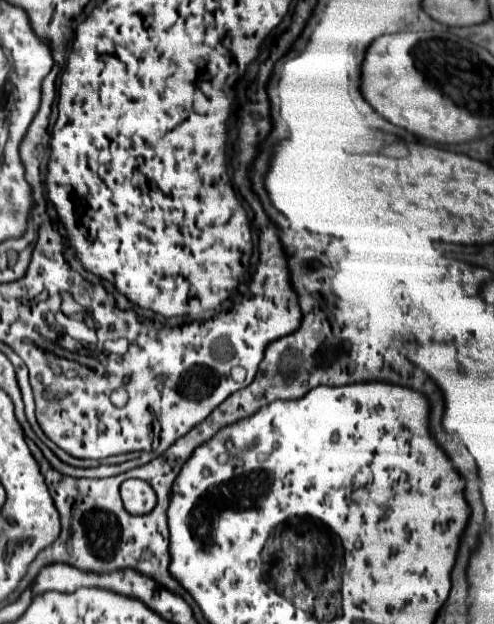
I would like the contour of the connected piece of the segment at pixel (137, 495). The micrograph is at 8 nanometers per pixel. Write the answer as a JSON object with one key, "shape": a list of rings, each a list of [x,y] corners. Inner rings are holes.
{"shape":[[[127,479],[121,485],[121,499],[125,509],[133,515],[147,515],[157,505],[155,491],[149,487],[147,481],[141,479]]]}

